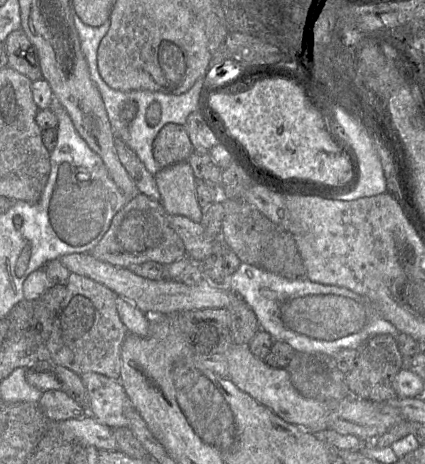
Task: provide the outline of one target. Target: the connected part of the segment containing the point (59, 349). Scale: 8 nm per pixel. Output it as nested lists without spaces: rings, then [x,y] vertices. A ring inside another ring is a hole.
[[[70,272],[66,282],[66,295],[53,315],[51,331],[45,341],[50,362],[79,376],[95,372],[119,381],[121,346],[128,332],[117,311],[117,297],[105,285]]]

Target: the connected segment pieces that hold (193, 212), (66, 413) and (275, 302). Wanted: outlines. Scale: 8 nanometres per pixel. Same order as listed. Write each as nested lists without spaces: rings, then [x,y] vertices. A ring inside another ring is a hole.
[[[187,161],[162,168],[154,175],[160,202],[168,215],[180,215],[200,222],[202,209],[196,196],[197,179]]]
[[[62,389],[42,392],[38,405],[50,422],[78,419],[85,415],[85,409]]]
[[[241,262],[238,269],[228,277],[227,288],[240,296],[253,310],[261,330],[268,332],[274,341],[288,343],[297,352],[331,358],[341,349],[358,349],[372,336],[389,334],[395,338],[400,333],[367,297],[345,287],[320,284],[307,278],[287,279],[259,266]]]

